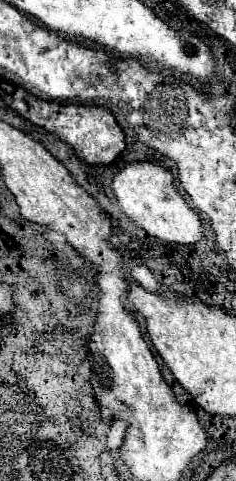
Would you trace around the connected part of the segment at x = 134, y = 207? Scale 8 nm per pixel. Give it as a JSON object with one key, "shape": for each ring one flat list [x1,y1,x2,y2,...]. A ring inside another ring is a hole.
{"shape":[[133,162,113,178,111,188,117,196,119,208,149,236,169,244,195,244,203,238,203,220,193,208,189,208,185,198,175,188,171,168,153,162]]}

